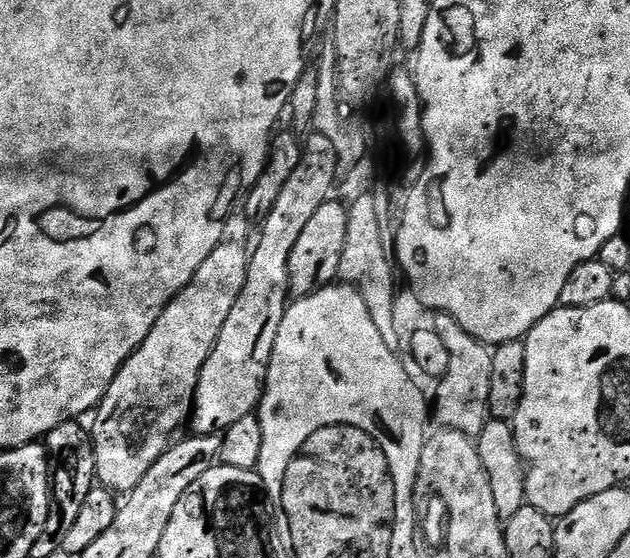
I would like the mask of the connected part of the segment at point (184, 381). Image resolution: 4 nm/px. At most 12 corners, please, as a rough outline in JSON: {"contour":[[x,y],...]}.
{"contour":[[225,239],[93,413],[95,476],[130,493],[195,406],[245,287]]}

